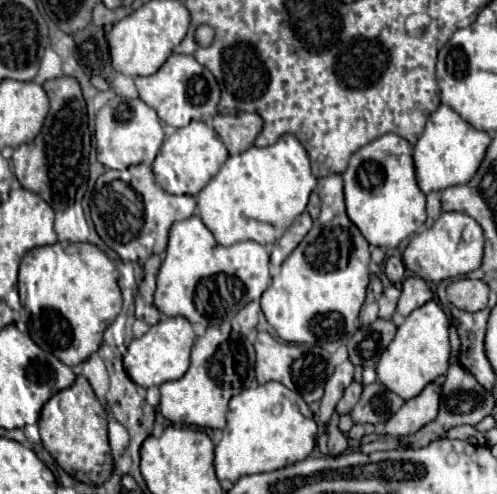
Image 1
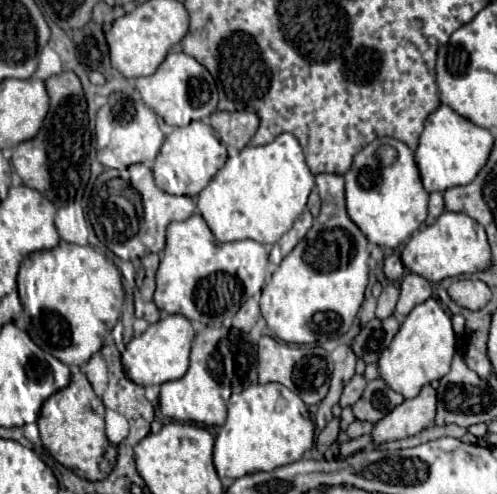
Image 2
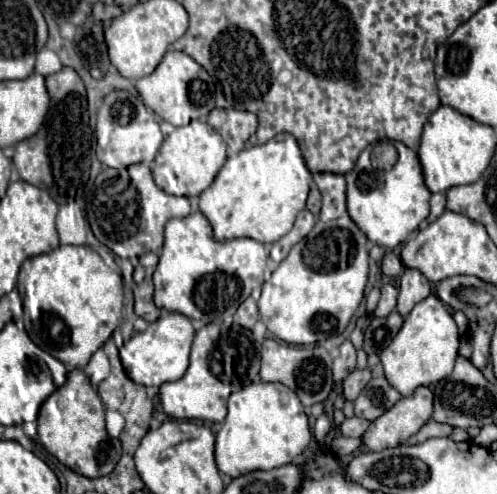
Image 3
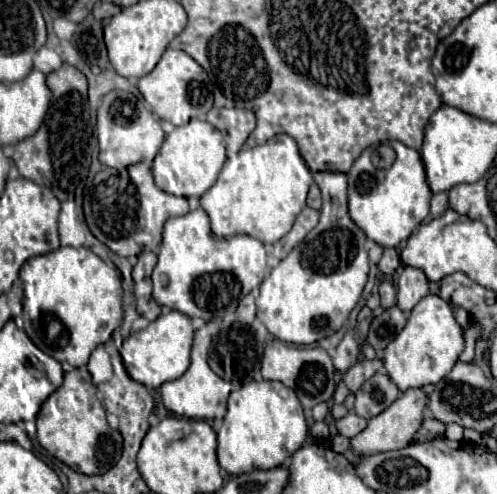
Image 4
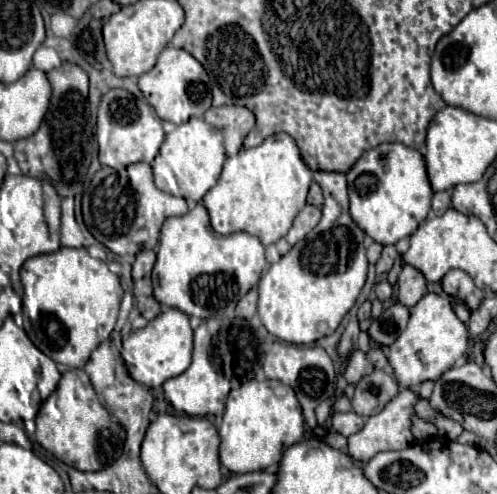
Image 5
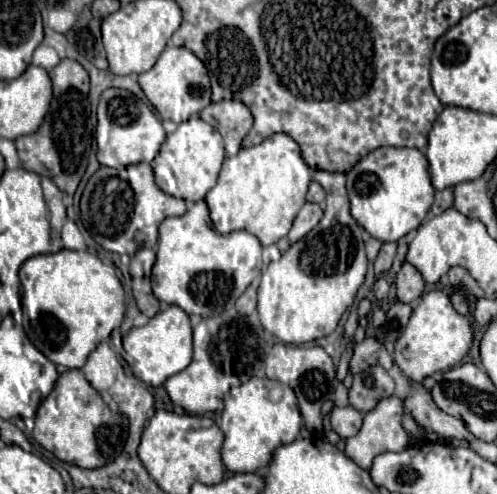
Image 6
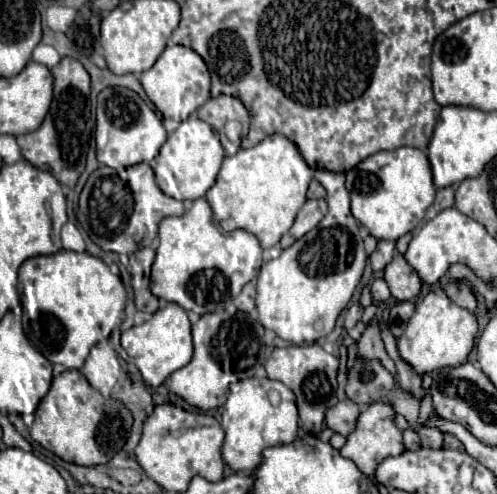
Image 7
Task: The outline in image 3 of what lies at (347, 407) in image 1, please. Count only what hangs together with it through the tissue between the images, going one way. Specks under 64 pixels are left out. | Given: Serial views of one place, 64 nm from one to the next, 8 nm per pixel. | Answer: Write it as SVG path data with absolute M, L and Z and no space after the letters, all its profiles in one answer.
M364 368L364 370L352 370L344 382L342 382L342 394L346 400L354 400L362 390L364 386L368 384L368 380L372 378L372 370L370 368Z

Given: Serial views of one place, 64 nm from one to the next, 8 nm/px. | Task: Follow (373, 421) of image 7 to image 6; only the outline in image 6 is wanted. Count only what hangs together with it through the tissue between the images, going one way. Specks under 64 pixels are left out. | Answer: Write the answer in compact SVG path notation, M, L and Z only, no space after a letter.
M400 398L380 400L380 404L376 404L376 408L372 408L372 412L364 414L364 422L362 422L360 432L346 440L344 454L348 458L352 458L360 468L370 470L372 468L372 460L378 454L402 452L404 448L408 448L410 446L410 438L408 438L408 432L402 428L402 422L400 422L402 414L404 414L404 400L400 400Z

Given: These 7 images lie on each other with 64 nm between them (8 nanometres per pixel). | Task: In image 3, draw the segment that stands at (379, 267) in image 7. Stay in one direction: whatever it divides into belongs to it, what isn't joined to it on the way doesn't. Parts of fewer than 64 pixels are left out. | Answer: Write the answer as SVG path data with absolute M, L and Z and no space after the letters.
M386 252L384 258L382 258L380 268L390 278L396 278L396 276L400 276L404 272L404 264L402 264L402 260L400 260L400 256L396 252Z

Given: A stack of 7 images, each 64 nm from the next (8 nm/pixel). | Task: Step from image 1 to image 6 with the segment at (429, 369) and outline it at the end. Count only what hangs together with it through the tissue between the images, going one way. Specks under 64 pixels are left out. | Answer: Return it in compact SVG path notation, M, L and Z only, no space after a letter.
M432 290L424 294L414 312L412 318L404 330L404 334L394 344L394 360L398 368L414 382L422 382L426 376L448 370L458 366L464 356L468 354L474 338L474 326L470 318L458 314L450 302L450 296L440 290Z

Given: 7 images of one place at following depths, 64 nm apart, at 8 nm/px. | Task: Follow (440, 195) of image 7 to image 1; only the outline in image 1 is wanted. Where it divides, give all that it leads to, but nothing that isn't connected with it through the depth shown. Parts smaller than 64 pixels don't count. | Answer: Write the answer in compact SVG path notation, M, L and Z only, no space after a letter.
M430 192L428 194L428 220L426 226L432 226L434 220L442 214L442 204L440 204L440 192Z

